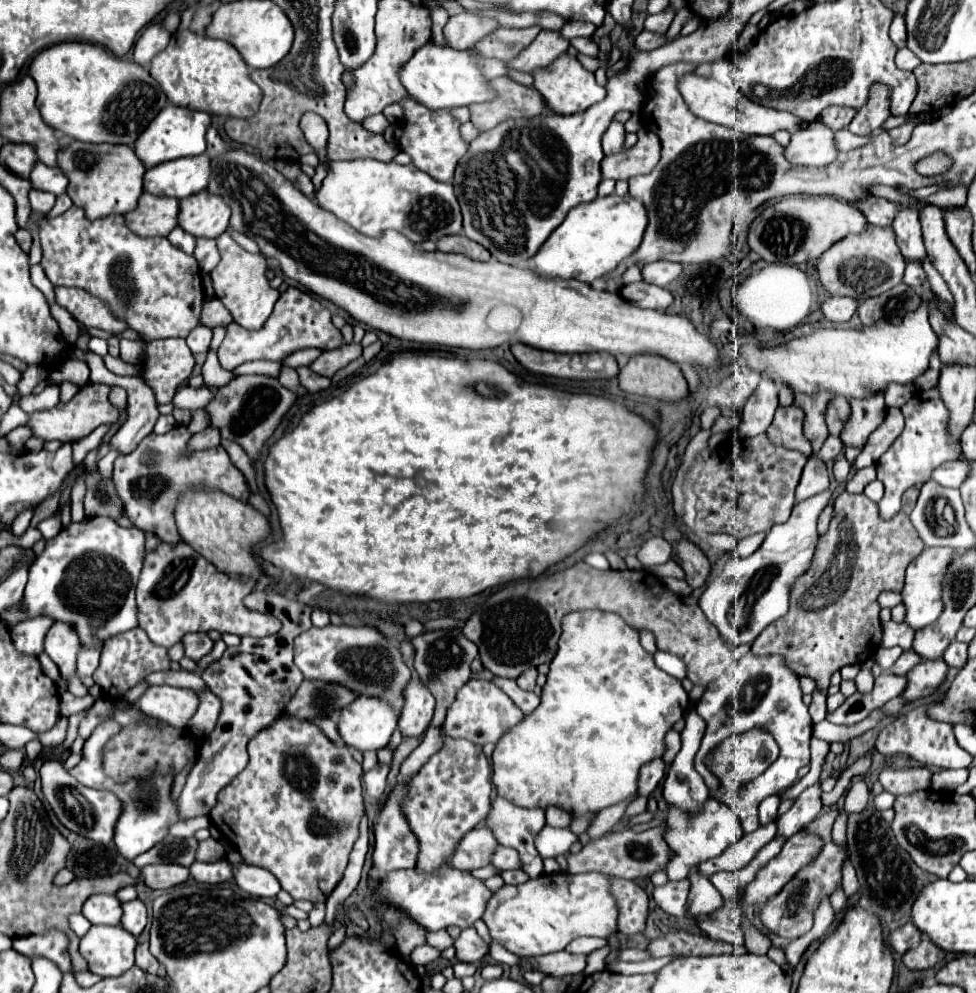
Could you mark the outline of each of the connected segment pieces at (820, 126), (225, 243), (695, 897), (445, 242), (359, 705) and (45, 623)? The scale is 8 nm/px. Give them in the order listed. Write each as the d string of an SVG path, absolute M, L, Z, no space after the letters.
M815 120L791 136L785 156L795 166L825 166L839 154L833 138L835 132L829 130L829 126L823 122Z
M223 232L217 238L217 246L221 252L221 262L219 266L211 272L211 280L213 280L213 290L215 296L225 304L225 308L231 312L233 322L237 322L243 328L249 330L259 330L265 320L269 318L279 292L271 290L265 278L265 270L267 270L267 260L263 258L263 254L249 254L245 252L233 238L231 232Z
M691 866L689 882L691 882L691 892L687 898L687 912L689 914L707 916L723 906L725 900L721 898L717 888L709 882L709 878L699 872L697 866Z
M463 234L439 238L437 240L437 250L453 252L453 254L465 254L465 256L469 256L473 260L479 260L479 262L489 262L491 260L491 254L489 254L487 248L483 248L481 244L465 238Z
M359 696L339 716L339 734L347 746L361 752L385 748L397 728L397 712L381 698Z
M39 616L39 618L31 618L13 626L9 632L11 632L11 638L15 640L17 652L39 656L43 652L43 638L51 624L53 624L51 618Z

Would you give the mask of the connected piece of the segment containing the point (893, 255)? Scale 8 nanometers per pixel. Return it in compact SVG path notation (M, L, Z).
M867 226L863 234L859 236L851 234L841 242L833 244L817 264L819 280L831 296L849 296L855 298L857 302L863 302L865 298L873 298L891 290L903 280L903 272L905 258L899 252L899 246L895 244L893 228L877 226Z

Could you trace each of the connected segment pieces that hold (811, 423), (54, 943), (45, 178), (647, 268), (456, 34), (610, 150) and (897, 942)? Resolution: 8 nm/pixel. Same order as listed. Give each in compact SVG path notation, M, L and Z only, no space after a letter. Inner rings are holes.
M797 394L793 400L793 406L801 408L805 412L805 422L803 422L803 434L805 438L811 442L813 450L819 450L823 446L823 442L827 440L829 432L827 432L827 422L825 422L825 412L827 412L827 404L833 396L831 394L817 394L817 396L805 396L805 394Z
M49 930L43 934L21 936L13 940L13 948L25 956L43 956L53 960L63 972L71 972L71 960L67 952L67 936L61 930Z
M37 162L37 164L35 164L29 180L31 180L33 188L43 190L43 192L51 192L51 194L55 194L55 196L63 194L63 192L67 190L67 186L69 186L69 180L67 180L67 176L63 174L63 170L45 166L43 162Z
M665 260L651 262L651 264L645 264L641 268L643 280L649 284L655 284L655 286L669 286L681 274L681 270L683 270L681 264L665 262Z
M463 12L463 14L449 18L449 22L443 28L443 34L445 34L445 42L449 48L467 50L495 28L497 24L493 20Z
M611 122L611 126L603 134L603 152L609 154L619 154L625 152L625 128L619 122Z
M905 924L905 926L897 928L897 930L893 930L889 934L889 938L887 938L887 944L897 954L905 954L909 948L917 946L919 942L921 942L921 932L917 932L917 928L911 926L911 924Z

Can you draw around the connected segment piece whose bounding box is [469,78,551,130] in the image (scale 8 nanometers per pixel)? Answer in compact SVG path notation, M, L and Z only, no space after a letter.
M497 78L491 84L499 96L491 102L469 106L471 122L479 130L491 130L509 118L535 118L551 114L543 96L535 88L525 88L509 78Z

